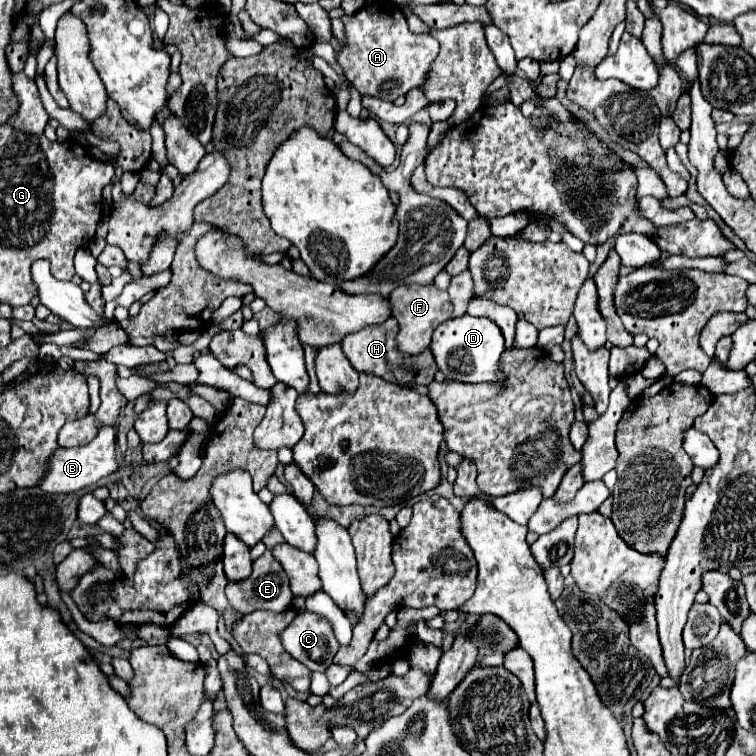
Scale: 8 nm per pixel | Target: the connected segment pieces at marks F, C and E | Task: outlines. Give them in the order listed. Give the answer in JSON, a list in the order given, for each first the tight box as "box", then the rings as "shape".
[{"box":[389,284,453,354],"shape":[[[401,284],[397,286],[391,296],[389,296],[389,302],[393,306],[393,316],[399,320],[399,336],[397,336],[397,342],[399,342],[399,350],[401,352],[409,352],[409,354],[419,354],[421,350],[429,348],[431,344],[431,334],[433,330],[451,318],[451,312],[453,312],[453,304],[449,300],[449,294],[445,290],[439,290],[435,284],[427,284],[427,286],[421,286],[421,284]]]},{"box":[281,610,341,672],"shape":[[[307,610],[297,614],[291,626],[281,632],[281,642],[293,658],[313,672],[325,672],[341,648],[329,620]]]},{"box":[225,550,293,614],"shape":[[[271,550],[253,562],[253,574],[245,582],[229,582],[225,594],[231,606],[241,614],[255,610],[281,612],[287,610],[293,600],[289,578],[283,566],[273,558]]]}]

